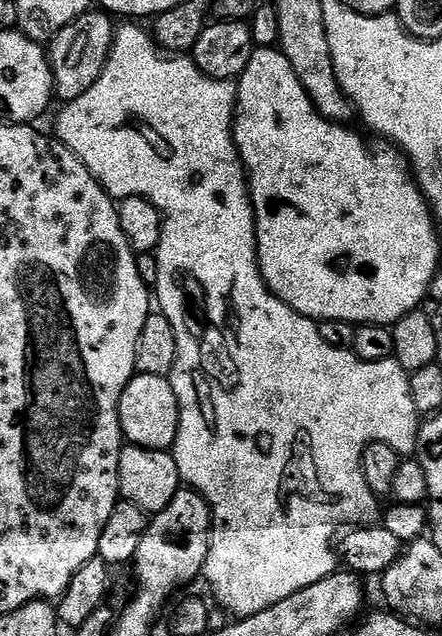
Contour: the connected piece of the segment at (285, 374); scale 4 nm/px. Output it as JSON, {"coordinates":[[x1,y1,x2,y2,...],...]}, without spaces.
{"coordinates":[[134,21,123,23,126,24,115,30,110,56,99,80,83,96,67,102,62,107,64,109,58,115,56,138,65,147,72,149,72,153,76,153,78,160,85,165,88,173,92,173,92,177,96,177,98,184,108,192,111,199,121,201,133,195,141,195,162,215,162,236,156,252,156,303,157,306,158,303,162,306,159,307,160,314,172,321,172,329,176,333,176,365,168,378,180,409,180,425,172,454,182,483,189,490,199,491,210,506,210,548,204,579,210,582,210,587,214,590,215,597,222,602,223,609,234,614,231,616,255,615,339,570,336,536,343,529,373,524,380,515,379,496,374,495,372,489,368,489,368,481,364,481,364,449,373,443,383,443,392,445,392,449,396,449,400,457,413,456,418,449,420,416,412,401,409,374,394,358,388,361,364,361,356,357,353,350,333,348,321,337,315,320,306,319,296,313,296,309,284,305,284,301,277,299,266,288,266,282,258,271,258,238,254,224,254,204,250,201,250,185,246,168,242,166,234,144,237,82,208,77,194,64,193,58,167,57,160,53,153,34,147,28,146,31,142,28,145,26]]}

